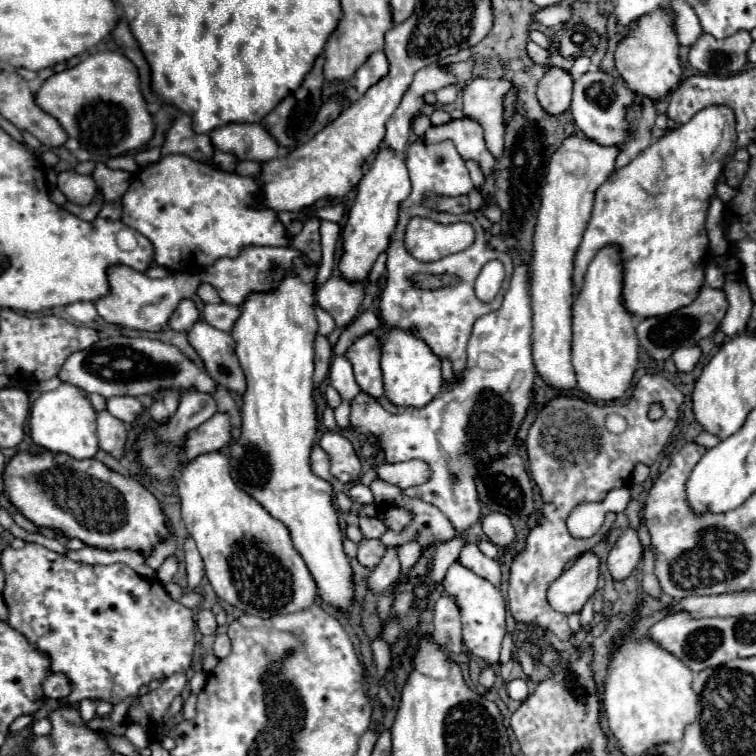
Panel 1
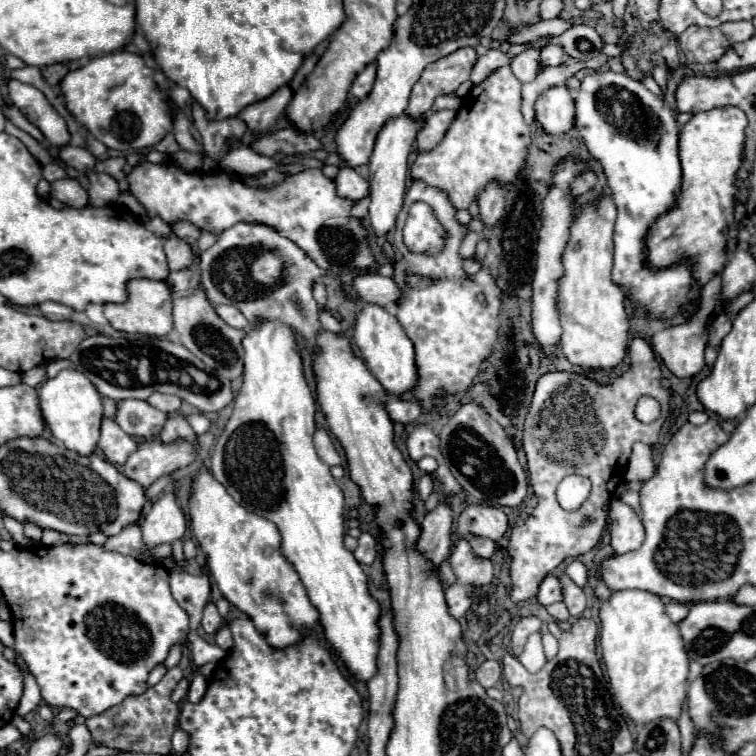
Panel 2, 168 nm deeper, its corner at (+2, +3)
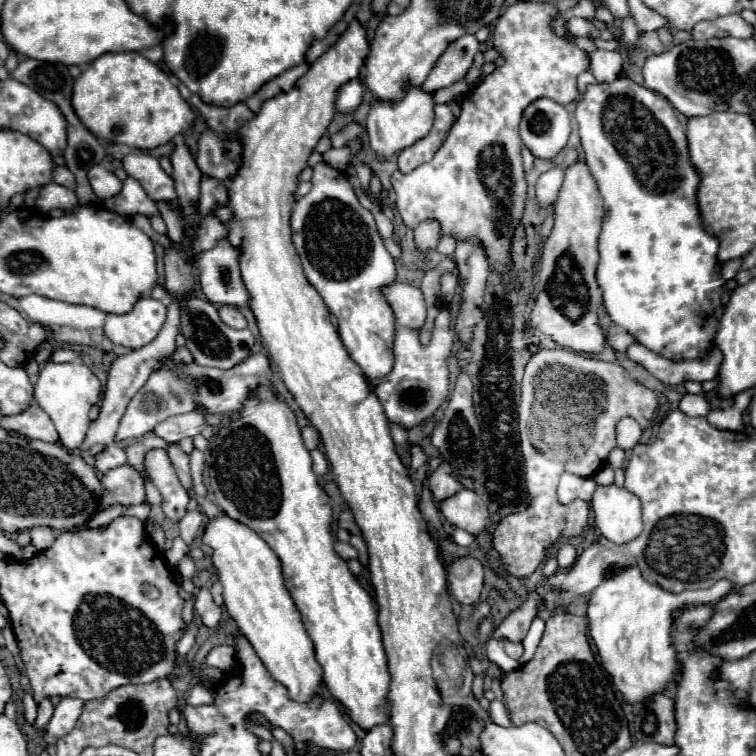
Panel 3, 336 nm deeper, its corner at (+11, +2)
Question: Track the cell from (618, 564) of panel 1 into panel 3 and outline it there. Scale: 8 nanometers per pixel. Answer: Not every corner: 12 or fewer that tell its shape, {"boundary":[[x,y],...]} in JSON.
{"boundary":[[597,485],[595,525],[613,543],[643,531],[641,499]]}

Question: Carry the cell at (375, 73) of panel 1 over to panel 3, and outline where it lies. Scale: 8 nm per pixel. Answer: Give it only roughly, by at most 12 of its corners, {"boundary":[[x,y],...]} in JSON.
{"boundary":[[359,79],[339,87],[335,109],[351,113],[359,107],[363,87]]}

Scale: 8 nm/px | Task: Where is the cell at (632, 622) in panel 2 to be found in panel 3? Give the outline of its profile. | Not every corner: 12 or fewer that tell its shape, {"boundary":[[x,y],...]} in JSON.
{"boundary":[[637,563],[607,571],[587,619],[601,665],[637,703],[675,677],[671,611],[735,587],[673,595]]}

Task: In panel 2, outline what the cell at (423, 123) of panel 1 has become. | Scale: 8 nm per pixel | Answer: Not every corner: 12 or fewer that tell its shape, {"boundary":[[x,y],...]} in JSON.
{"boundary":[[454,110],[428,114],[416,136],[418,150],[432,148],[456,118]]}

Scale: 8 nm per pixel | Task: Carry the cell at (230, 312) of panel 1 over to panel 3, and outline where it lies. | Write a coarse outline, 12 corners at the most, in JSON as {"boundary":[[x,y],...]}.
{"boundary":[[219,307],[219,317],[233,329],[245,329],[247,319],[237,307]]}

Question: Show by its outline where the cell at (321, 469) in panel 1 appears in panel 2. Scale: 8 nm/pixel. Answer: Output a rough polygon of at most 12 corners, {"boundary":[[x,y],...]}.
{"boundary":[[316,430],[314,446],[328,466],[342,464],[328,432]]}

